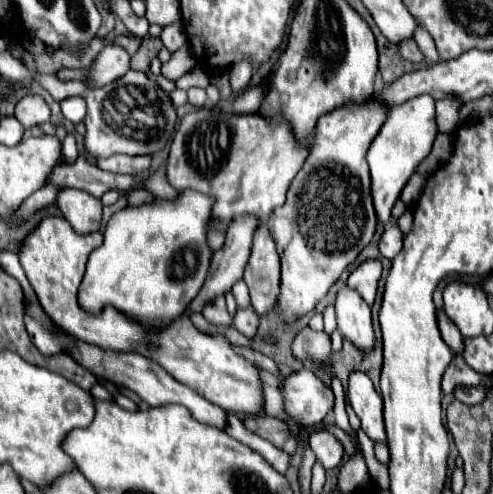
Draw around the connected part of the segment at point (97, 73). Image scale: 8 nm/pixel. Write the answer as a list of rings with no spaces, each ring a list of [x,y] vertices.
[[[107,43],[97,55],[95,69],[89,73],[91,87],[103,87],[131,69],[131,55],[115,43]]]

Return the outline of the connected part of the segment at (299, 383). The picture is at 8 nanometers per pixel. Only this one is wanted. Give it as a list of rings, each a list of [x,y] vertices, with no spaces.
[[[309,369],[287,375],[281,381],[285,413],[301,427],[311,427],[323,421],[333,409],[333,391]]]

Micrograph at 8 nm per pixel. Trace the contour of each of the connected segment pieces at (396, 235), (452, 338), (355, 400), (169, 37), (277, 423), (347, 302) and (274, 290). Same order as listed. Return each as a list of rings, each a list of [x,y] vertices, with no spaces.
[[[393,223],[391,227],[385,229],[385,233],[381,235],[381,241],[379,241],[379,251],[383,257],[389,257],[393,259],[399,251],[401,251],[401,245],[403,245],[403,233],[401,229]]]
[[[437,311],[437,323],[439,323],[439,331],[441,331],[443,341],[445,341],[455,353],[461,353],[461,349],[463,349],[463,335],[461,335],[459,329],[455,327],[455,323],[447,317],[445,311]]]
[[[353,371],[349,375],[347,395],[349,395],[349,403],[355,415],[361,419],[361,429],[373,441],[385,441],[383,399],[377,395],[373,381],[365,373]]]
[[[179,21],[179,25],[167,25],[167,27],[163,27],[161,39],[163,39],[163,45],[169,51],[177,51],[179,47],[187,45],[187,35],[183,33],[183,23]]]
[[[263,415],[263,417],[257,417],[257,419],[245,419],[243,423],[247,425],[247,429],[257,433],[259,437],[265,437],[275,447],[287,451],[289,455],[295,453],[297,439],[293,437],[293,433],[291,433],[291,429],[285,421],[281,421],[277,417],[271,417],[271,415]]]
[[[349,287],[341,289],[335,301],[337,325],[345,339],[349,339],[363,355],[371,353],[375,347],[375,333],[371,321],[371,309],[363,297]]]
[[[261,223],[253,235],[251,257],[243,279],[249,287],[255,311],[259,315],[273,311],[279,295],[279,253],[265,223]]]

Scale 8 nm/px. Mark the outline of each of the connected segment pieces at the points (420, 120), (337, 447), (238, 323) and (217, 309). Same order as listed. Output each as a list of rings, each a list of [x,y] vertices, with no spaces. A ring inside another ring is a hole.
[[[419,95],[387,111],[387,119],[367,153],[367,161],[371,167],[371,195],[375,201],[375,215],[379,217],[379,225],[389,223],[391,209],[399,199],[401,189],[405,187],[417,165],[429,155],[435,137],[437,137],[437,125],[435,125],[433,97]]]
[[[325,429],[323,431],[313,431],[309,435],[309,447],[313,449],[317,461],[325,467],[325,469],[333,469],[339,465],[341,461],[341,455],[343,455],[343,447],[341,443],[331,435],[327,433]]]
[[[239,307],[235,317],[233,317],[233,327],[237,331],[241,331],[245,337],[253,337],[255,331],[257,331],[257,315],[255,315],[255,311],[251,307],[247,307],[247,309]]]
[[[217,297],[213,301],[209,301],[205,307],[203,307],[203,317],[213,323],[213,325],[229,325],[231,323],[231,317],[227,313],[227,307],[225,307],[225,297]]]

